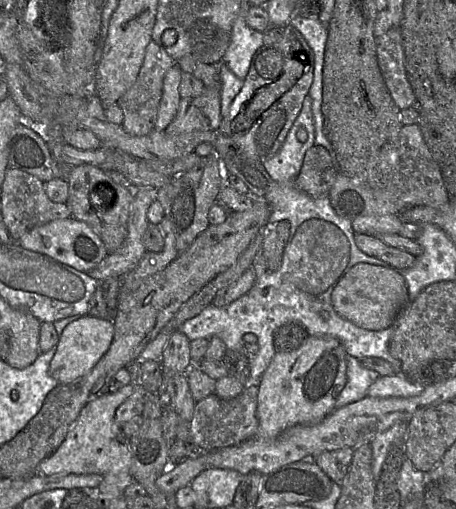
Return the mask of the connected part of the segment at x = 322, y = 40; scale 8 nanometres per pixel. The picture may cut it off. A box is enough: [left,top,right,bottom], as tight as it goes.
[289,16,337,167]

